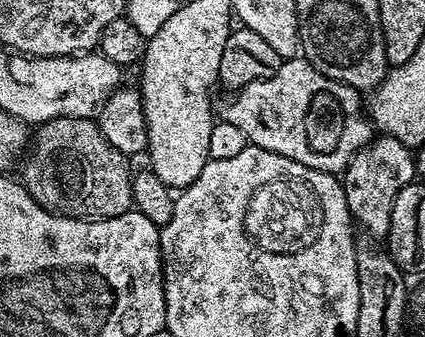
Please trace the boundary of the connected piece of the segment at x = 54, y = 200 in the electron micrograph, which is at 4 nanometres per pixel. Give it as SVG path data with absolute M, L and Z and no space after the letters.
M53 118L49 122L38 125L34 129L33 135L29 140L29 147L25 153L25 159L22 161L23 176L21 175L21 183L27 192L40 204L45 210L56 212L59 216L74 216L76 218L98 218L100 220L108 220L114 216L120 216L126 212L132 211L133 203L133 186L132 175L133 168L130 168L128 157L122 156L119 151L101 134L98 123L91 118Z

